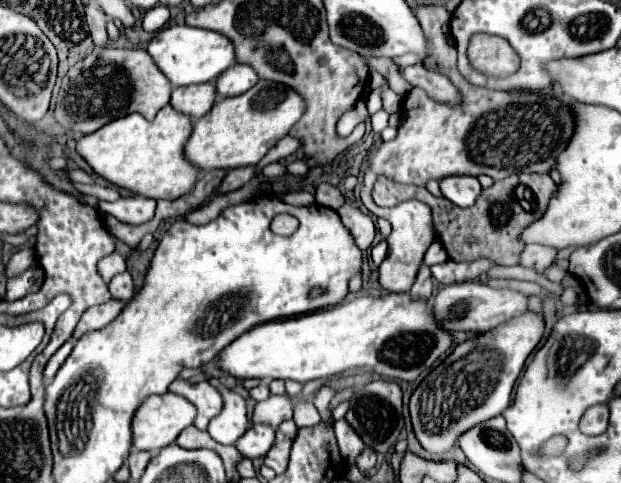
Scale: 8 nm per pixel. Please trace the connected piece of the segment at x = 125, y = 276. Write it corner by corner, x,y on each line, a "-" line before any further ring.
122,272
118,276
112,278
112,282
108,284
108,288
112,290
112,296
124,304
128,304
132,298
134,298
134,282
132,282
132,276
130,272

